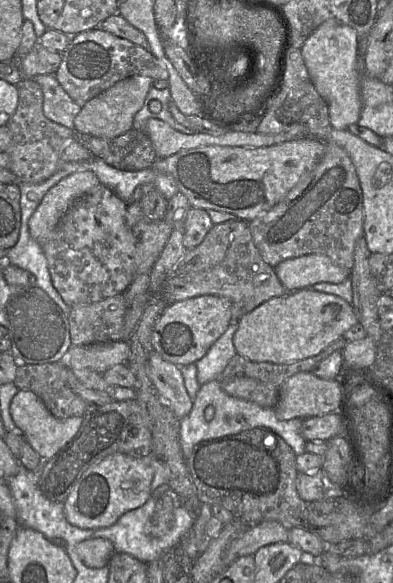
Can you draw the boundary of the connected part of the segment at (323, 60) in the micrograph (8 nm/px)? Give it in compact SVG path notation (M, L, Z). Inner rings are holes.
M326 21L307 38L301 53L315 89L328 105L332 128L347 130L350 125L357 124L362 108L357 32L347 25Z

